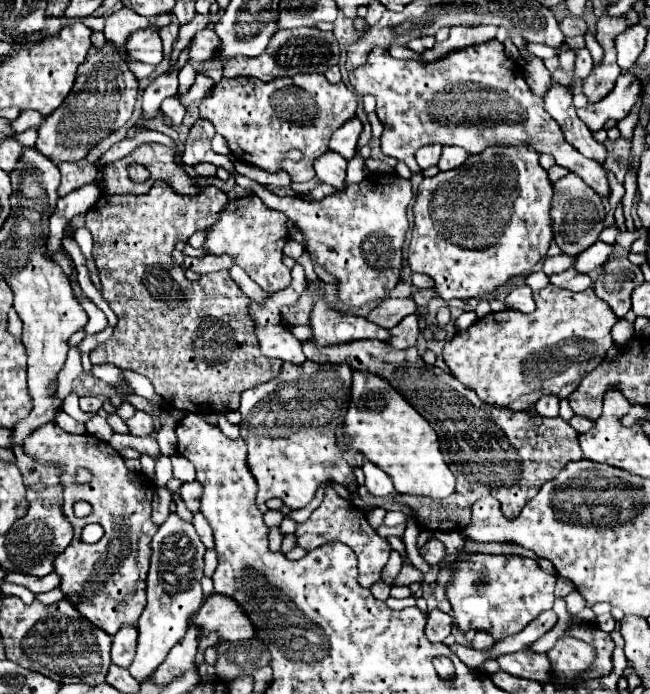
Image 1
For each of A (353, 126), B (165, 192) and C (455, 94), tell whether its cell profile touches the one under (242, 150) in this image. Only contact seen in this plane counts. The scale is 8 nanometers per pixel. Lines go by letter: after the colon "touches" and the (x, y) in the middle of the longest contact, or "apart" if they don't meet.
A: touches (336, 129)
B: apart
C: touches (355, 92)

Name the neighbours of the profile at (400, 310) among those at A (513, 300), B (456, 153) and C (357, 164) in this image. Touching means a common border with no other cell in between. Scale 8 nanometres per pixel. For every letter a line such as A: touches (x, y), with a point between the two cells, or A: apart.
A: apart
B: apart
C: apart

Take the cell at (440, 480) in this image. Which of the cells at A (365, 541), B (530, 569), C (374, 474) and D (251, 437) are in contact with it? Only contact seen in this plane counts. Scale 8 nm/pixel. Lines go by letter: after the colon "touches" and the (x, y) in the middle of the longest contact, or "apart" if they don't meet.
A: apart
B: apart
C: touches (383, 471)
D: touches (343, 422)

